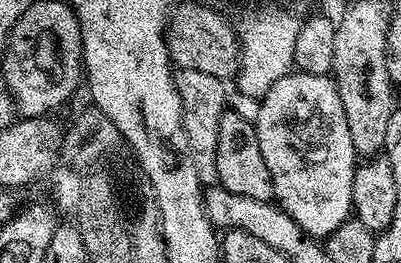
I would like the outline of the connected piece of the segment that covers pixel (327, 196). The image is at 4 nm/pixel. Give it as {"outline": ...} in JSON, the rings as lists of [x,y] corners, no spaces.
{"outline":[[[292,71],[260,99],[255,116],[259,151],[263,151],[263,163],[267,163],[267,171],[271,171],[274,198],[303,231],[318,239],[329,237],[335,227],[350,220],[353,170],[359,164],[359,154],[351,143],[351,131],[347,131],[347,115],[343,115],[343,99],[339,99],[336,91],[332,76]]]}

